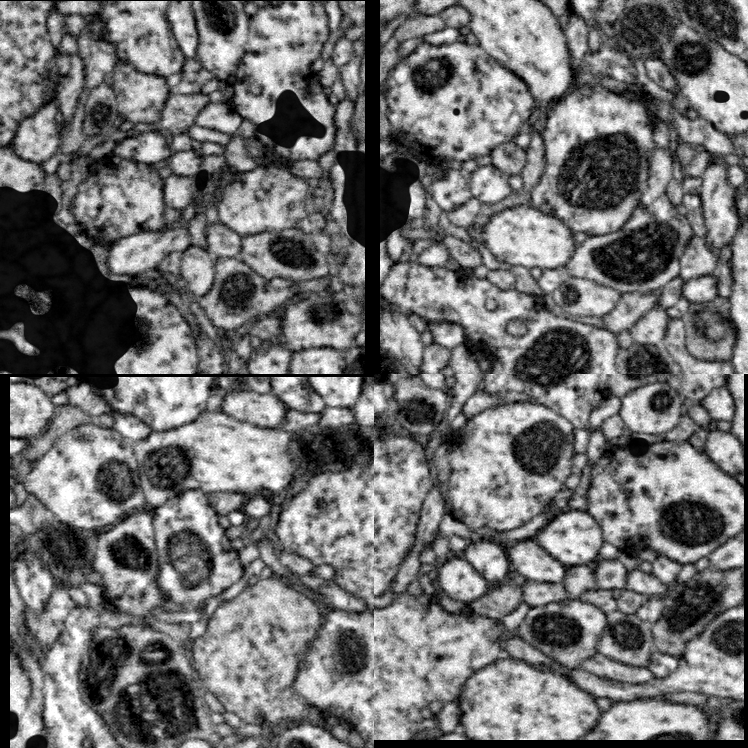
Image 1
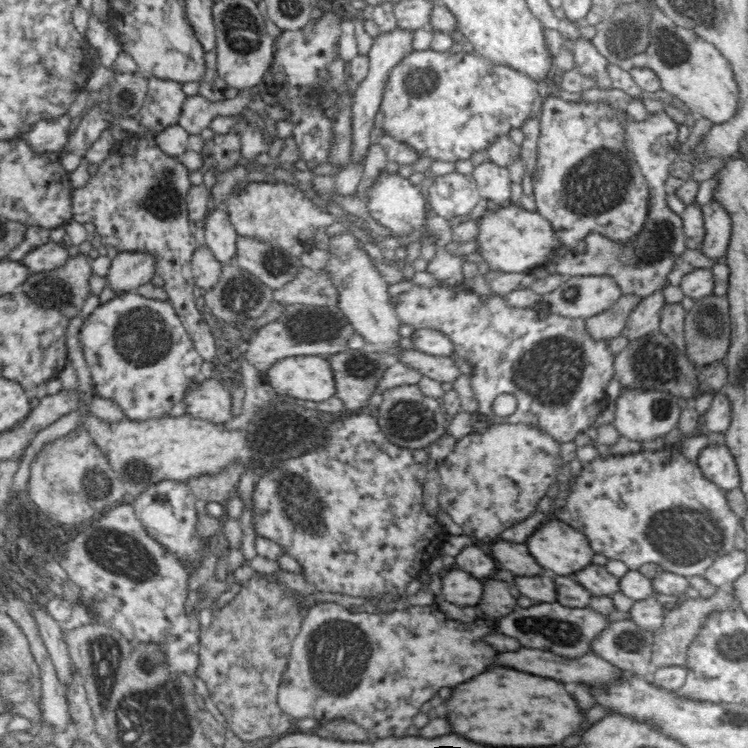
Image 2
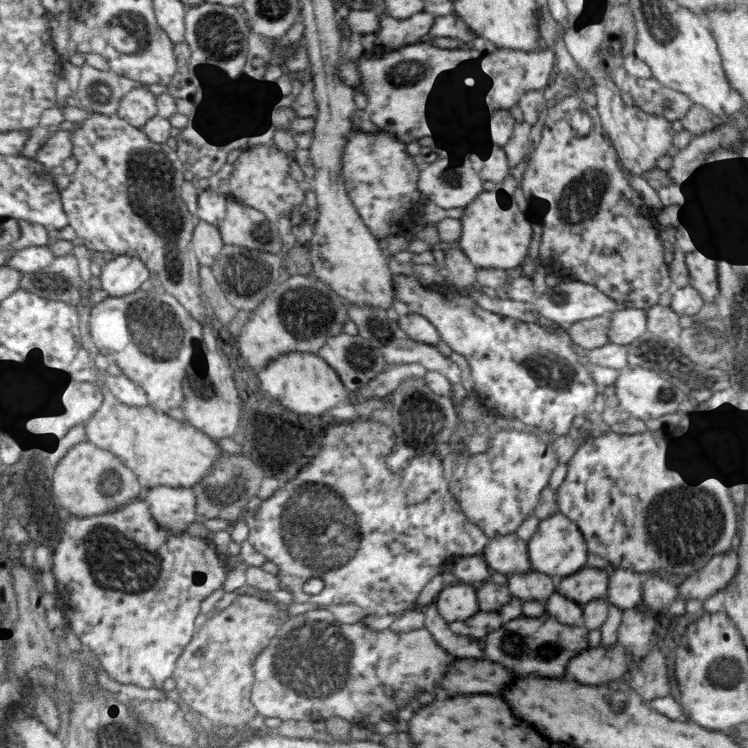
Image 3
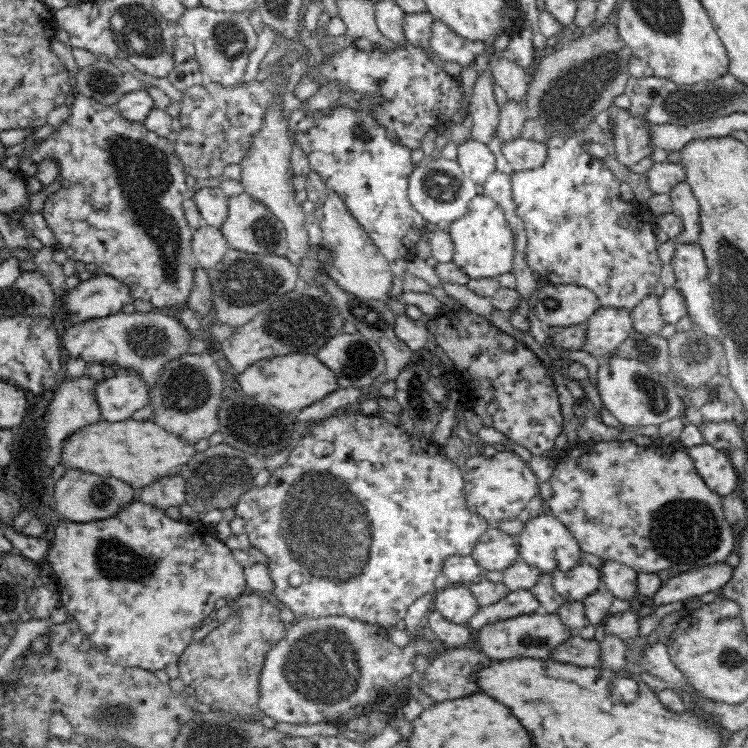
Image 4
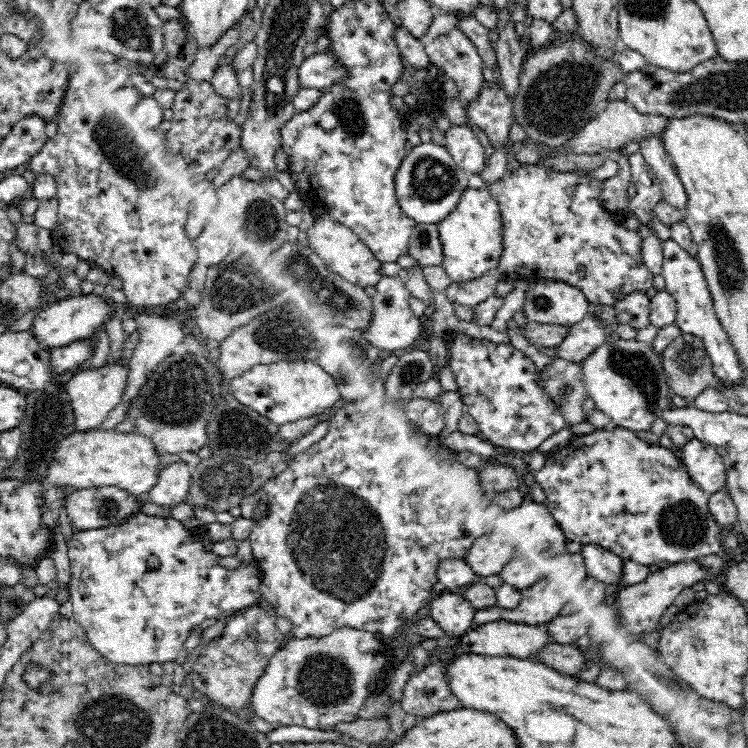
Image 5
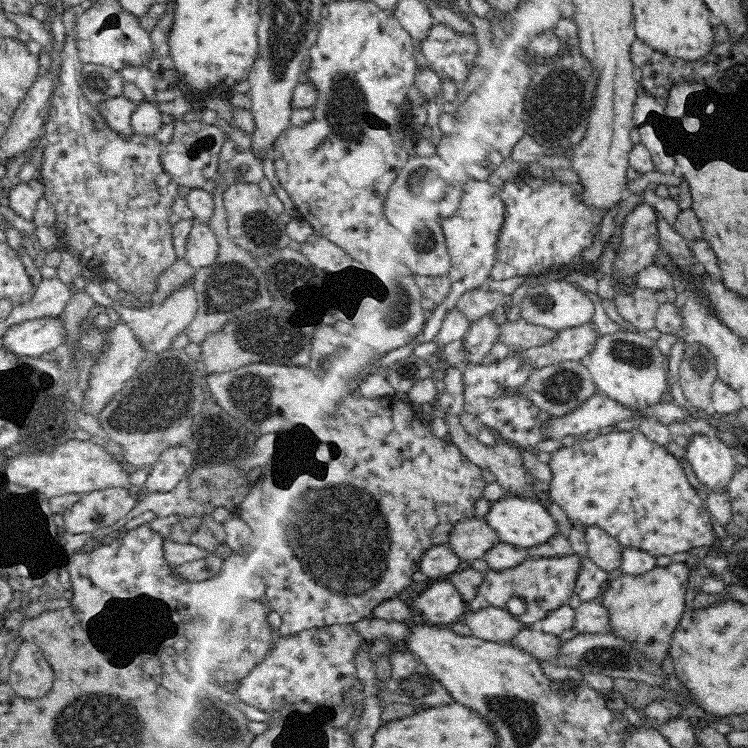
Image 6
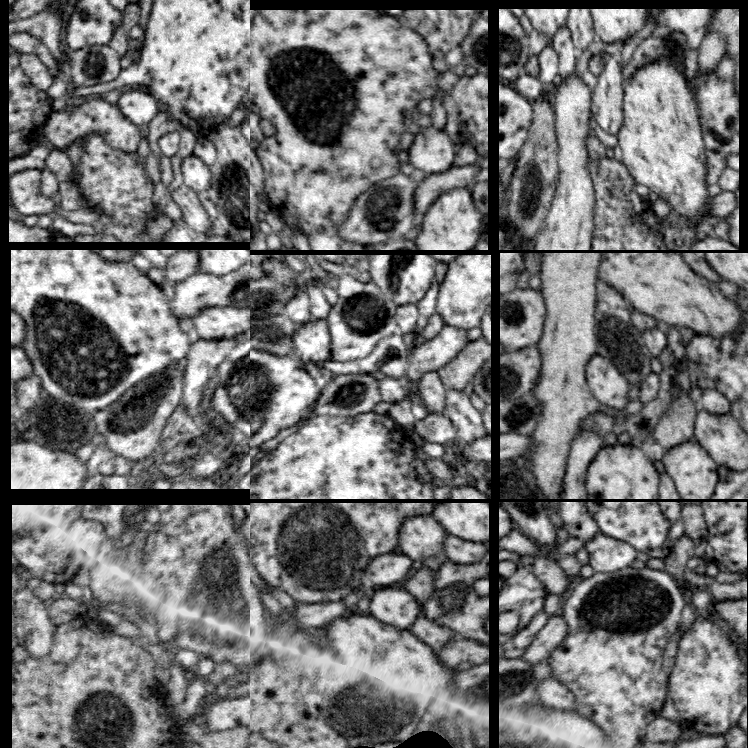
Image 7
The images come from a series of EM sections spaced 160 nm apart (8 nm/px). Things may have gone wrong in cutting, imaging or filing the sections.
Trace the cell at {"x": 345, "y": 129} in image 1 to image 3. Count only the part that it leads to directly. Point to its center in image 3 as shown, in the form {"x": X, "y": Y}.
{"x": 396, "y": 33}

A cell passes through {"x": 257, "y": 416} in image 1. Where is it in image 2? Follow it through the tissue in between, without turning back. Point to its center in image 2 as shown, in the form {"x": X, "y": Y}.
{"x": 211, "y": 400}

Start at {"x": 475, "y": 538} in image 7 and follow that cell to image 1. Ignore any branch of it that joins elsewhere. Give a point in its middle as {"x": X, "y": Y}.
{"x": 574, "y": 536}

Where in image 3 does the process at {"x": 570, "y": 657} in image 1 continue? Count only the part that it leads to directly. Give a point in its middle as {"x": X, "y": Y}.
{"x": 544, "y": 647}

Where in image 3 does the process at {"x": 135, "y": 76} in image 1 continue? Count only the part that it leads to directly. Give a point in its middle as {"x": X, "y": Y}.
{"x": 138, "y": 107}

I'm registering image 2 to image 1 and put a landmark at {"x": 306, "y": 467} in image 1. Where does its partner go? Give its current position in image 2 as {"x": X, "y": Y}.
{"x": 286, "y": 455}

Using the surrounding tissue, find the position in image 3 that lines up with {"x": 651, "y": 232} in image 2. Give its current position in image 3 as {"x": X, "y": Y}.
{"x": 646, "y": 244}

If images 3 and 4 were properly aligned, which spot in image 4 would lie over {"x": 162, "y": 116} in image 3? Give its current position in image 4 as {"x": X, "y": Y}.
{"x": 167, "y": 115}

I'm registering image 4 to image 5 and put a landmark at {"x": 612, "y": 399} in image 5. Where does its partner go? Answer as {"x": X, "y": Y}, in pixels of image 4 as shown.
{"x": 617, "y": 404}

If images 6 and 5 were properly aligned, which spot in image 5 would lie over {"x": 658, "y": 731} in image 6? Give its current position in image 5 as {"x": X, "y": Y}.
{"x": 659, "y": 743}

